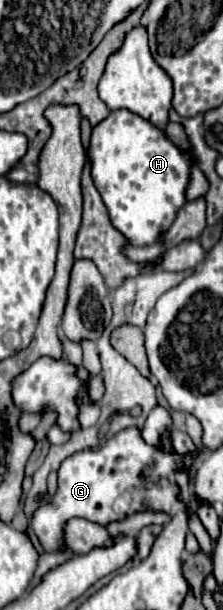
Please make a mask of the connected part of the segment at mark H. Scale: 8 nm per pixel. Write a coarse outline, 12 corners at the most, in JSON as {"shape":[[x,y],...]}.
{"shape":[[127,109],[87,159],[111,223],[153,245],[185,205],[189,155]]}

